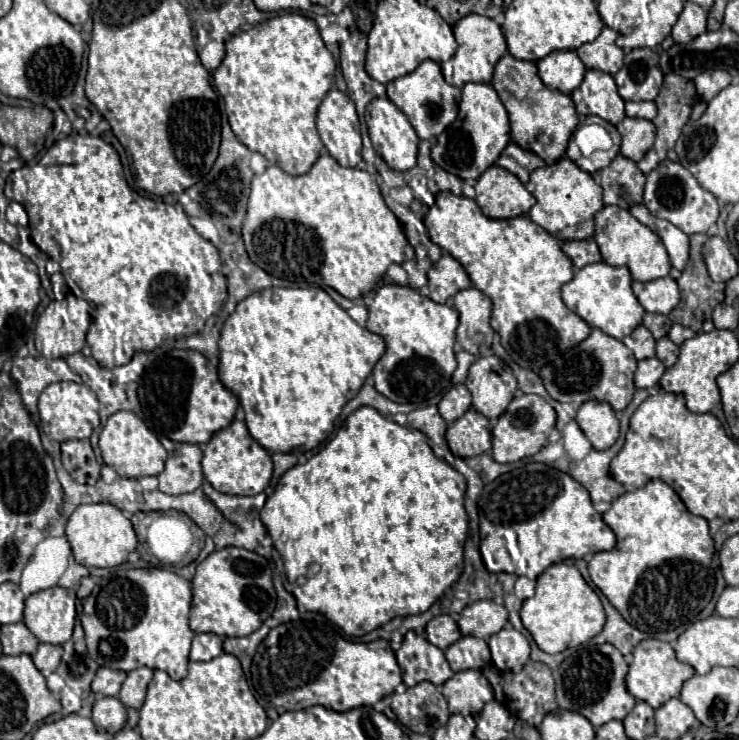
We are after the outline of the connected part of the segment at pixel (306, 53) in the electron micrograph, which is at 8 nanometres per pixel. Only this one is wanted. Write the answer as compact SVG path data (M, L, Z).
M286 13L232 35L226 41L226 57L212 77L214 87L224 97L226 115L236 139L252 151L260 127L276 115L276 107L288 99L288 91L308 87L308 91L316 91L316 99L324 99L332 87L334 71L336 61L320 39L316 23L300 13Z

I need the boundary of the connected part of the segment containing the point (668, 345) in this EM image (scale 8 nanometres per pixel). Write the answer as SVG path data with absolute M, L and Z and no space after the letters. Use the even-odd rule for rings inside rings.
M668 337L656 341L656 357L658 357L666 367L672 367L672 365L674 365L674 361L678 359L678 353L680 353L680 347L674 345Z

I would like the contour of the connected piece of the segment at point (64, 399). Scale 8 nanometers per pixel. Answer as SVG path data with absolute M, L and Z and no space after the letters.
M60 381L48 385L38 399L38 411L42 431L50 439L60 443L68 439L88 439L93 433L94 425L100 425L96 395L86 385L78 385L72 381Z

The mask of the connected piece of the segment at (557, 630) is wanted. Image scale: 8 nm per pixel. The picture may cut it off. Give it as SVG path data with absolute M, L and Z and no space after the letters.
M556 563L538 577L536 595L522 603L520 617L544 653L560 653L566 647L578 647L580 643L586 643L602 631L606 621L598 595L570 563Z

